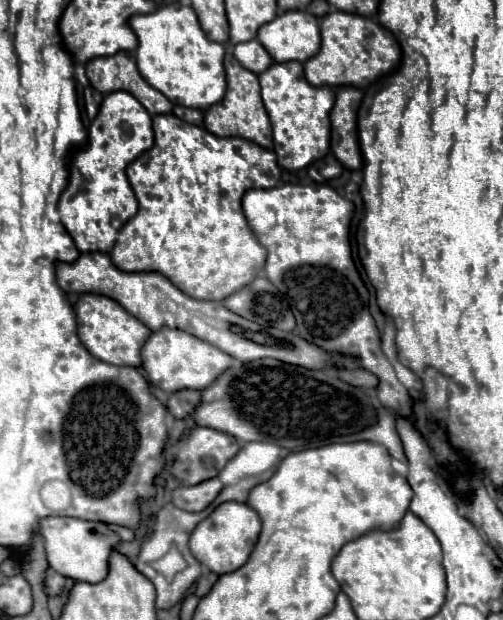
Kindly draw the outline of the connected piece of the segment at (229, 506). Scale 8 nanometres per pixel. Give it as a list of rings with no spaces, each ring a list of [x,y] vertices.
[[[223,502],[193,530],[189,548],[191,548],[191,554],[201,564],[205,564],[211,572],[227,574],[227,572],[241,568],[247,562],[247,558],[253,552],[253,546],[259,538],[259,532],[261,532],[261,518],[249,504]]]

